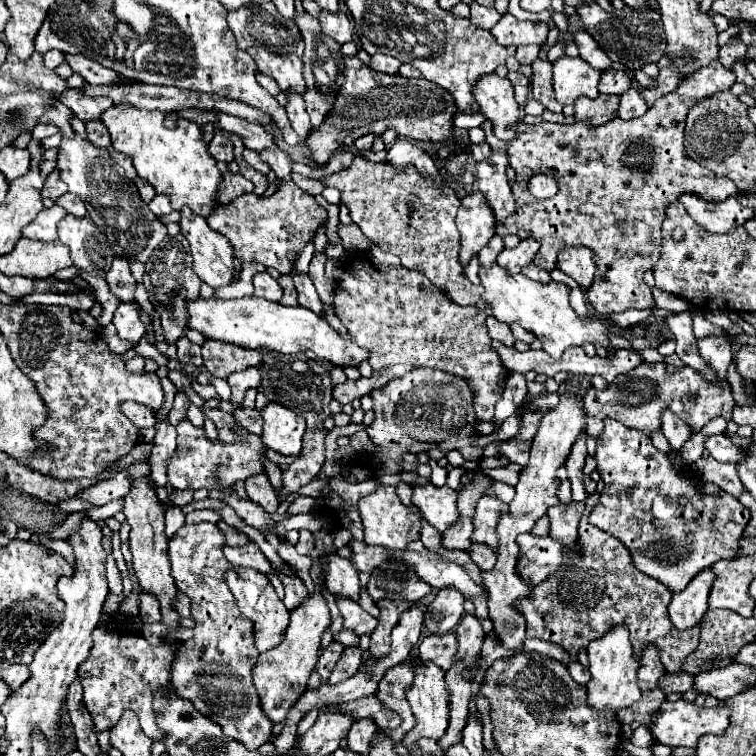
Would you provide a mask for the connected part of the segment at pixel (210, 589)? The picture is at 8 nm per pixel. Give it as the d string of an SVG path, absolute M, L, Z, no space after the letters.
M198 523L180 527L170 539L172 577L178 591L190 597L190 613L196 621L194 637L182 643L170 667L170 685L182 699L190 699L202 715L214 719L230 739L238 739L244 747L258 749L270 741L272 723L262 711L258 691L252 685L252 669L258 659L254 647L254 631L226 585L224 573L230 569L222 549L224 533L214 523Z

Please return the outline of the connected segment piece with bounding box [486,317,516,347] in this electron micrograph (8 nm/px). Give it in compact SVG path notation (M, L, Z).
M492 317L486 319L486 325L488 325L488 333L494 341L500 341L502 345L508 345L508 347L514 345L516 339L512 337L512 331L510 331L508 325L504 325L504 323L500 323L498 319L492 319Z

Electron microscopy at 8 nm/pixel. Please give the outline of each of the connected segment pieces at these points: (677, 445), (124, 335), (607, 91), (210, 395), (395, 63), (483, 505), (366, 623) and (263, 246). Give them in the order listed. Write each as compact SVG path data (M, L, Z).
M662 411L662 433L674 451L680 451L692 435L690 427L686 427L686 423L682 423L682 419L672 411Z
M120 303L120 307L114 311L112 323L118 331L118 337L130 345L136 345L138 339L146 333L146 327L140 319L140 309L134 303Z
M606 69L602 73L602 79L600 79L600 93L602 95L622 95L626 93L626 89L632 87L632 79L628 77L628 73L624 71L616 71L616 69Z
M191 378L191 381L192 389L204 400L215 399L218 403L222 400L220 399L220 396L216 393L216 390L214 389L213 385L208 384L202 386L196 381L196 378Z
M374 55L372 57L372 63L370 67L374 71L380 71L380 73L386 73L386 75L398 75L398 69L400 69L400 61L396 57L388 57L388 55Z
M484 495L476 505L472 543L482 543L482 545L488 545L492 551L496 551L498 549L498 537L496 537L498 515L506 511L508 511L508 505L504 501L492 495Z
M338 599L338 607L340 607L340 613L344 617L344 629L354 631L358 637L372 635L376 623L378 623L376 617L372 617L370 613L366 613L352 599Z
M266 147L260 153L260 159L278 175L280 189L270 197L258 197L254 193L242 195L228 205L218 205L208 215L208 225L222 233L230 245L234 245L234 255L242 261L258 261L266 267L274 267L280 273L290 273L294 259L304 249L304 245L314 237L316 229L326 221L326 209L316 203L316 199L304 193L290 179L294 149L290 147Z

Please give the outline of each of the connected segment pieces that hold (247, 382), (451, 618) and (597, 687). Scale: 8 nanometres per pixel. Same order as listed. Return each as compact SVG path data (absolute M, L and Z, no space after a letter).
M250 367L250 369L244 369L244 371L238 371L238 373L230 373L228 375L228 383L232 387L232 395L230 395L230 403L232 405L242 405L242 399L244 399L244 393L250 389L250 387L258 387L260 385L260 373L258 369Z
M446 587L436 593L436 599L426 607L424 613L424 627L434 633L450 633L456 629L464 615L464 605L466 597L460 591L454 591L454 587Z
M612 627L602 639L594 639L588 645L588 661L590 661L590 673L592 679L586 685L588 687L588 705L594 709L610 709L618 711L624 707L630 707L640 699L640 687L636 681L636 671L640 663L634 659L632 645L628 641L626 627Z

